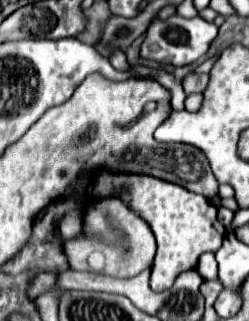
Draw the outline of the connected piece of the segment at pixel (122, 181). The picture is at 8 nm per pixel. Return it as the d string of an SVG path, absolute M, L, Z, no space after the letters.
M103 170L99 172L95 182L103 182L105 198L111 196L111 188L127 188L123 202L127 202L151 226L157 243L149 278L151 290L167 290L183 270L191 270L197 266L197 260L203 252L215 253L219 250L227 230L217 220L217 208L211 202L207 202L207 198L203 198L201 194L189 192L177 184L145 174L115 174Z

